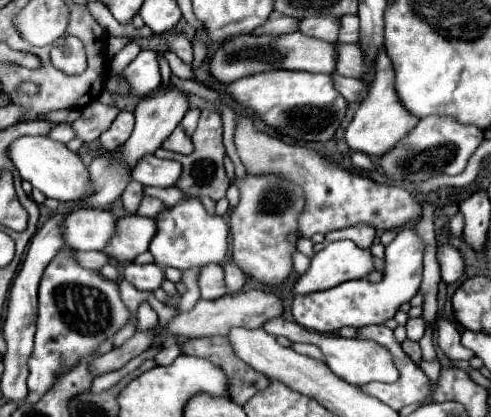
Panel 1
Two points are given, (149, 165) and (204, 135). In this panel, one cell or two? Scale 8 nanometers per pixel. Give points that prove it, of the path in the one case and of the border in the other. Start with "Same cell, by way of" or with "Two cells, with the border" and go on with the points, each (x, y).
Two cells, with the border (156, 154), (156, 156), (159, 159), (175, 160), (181, 163), (182, 173), (181, 176), (178, 178), (178, 181), (175, 183), (175, 186)

